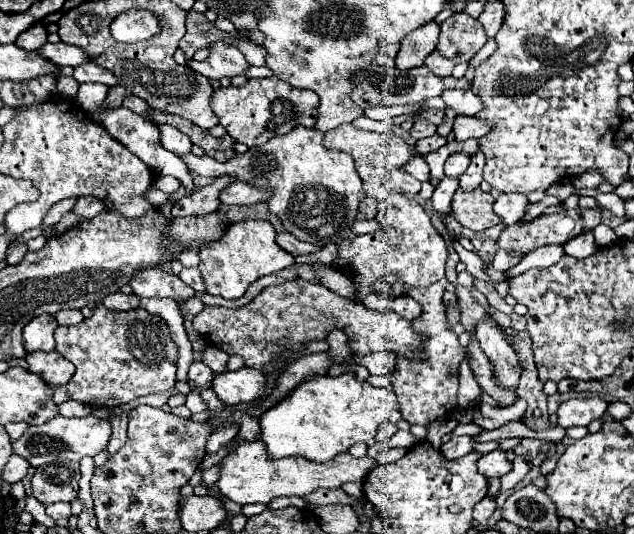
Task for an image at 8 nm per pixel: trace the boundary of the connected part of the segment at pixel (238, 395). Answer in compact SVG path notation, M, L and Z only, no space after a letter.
M254 367L228 371L216 375L212 381L212 391L224 405L236 405L236 403L260 399L264 389L266 389L266 377L262 371Z

